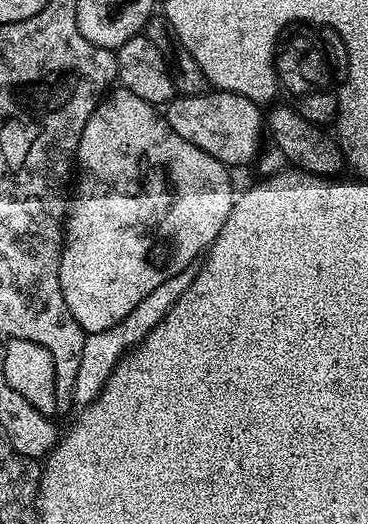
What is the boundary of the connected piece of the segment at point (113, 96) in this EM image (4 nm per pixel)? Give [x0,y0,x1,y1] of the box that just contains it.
[60,88,236,334]

